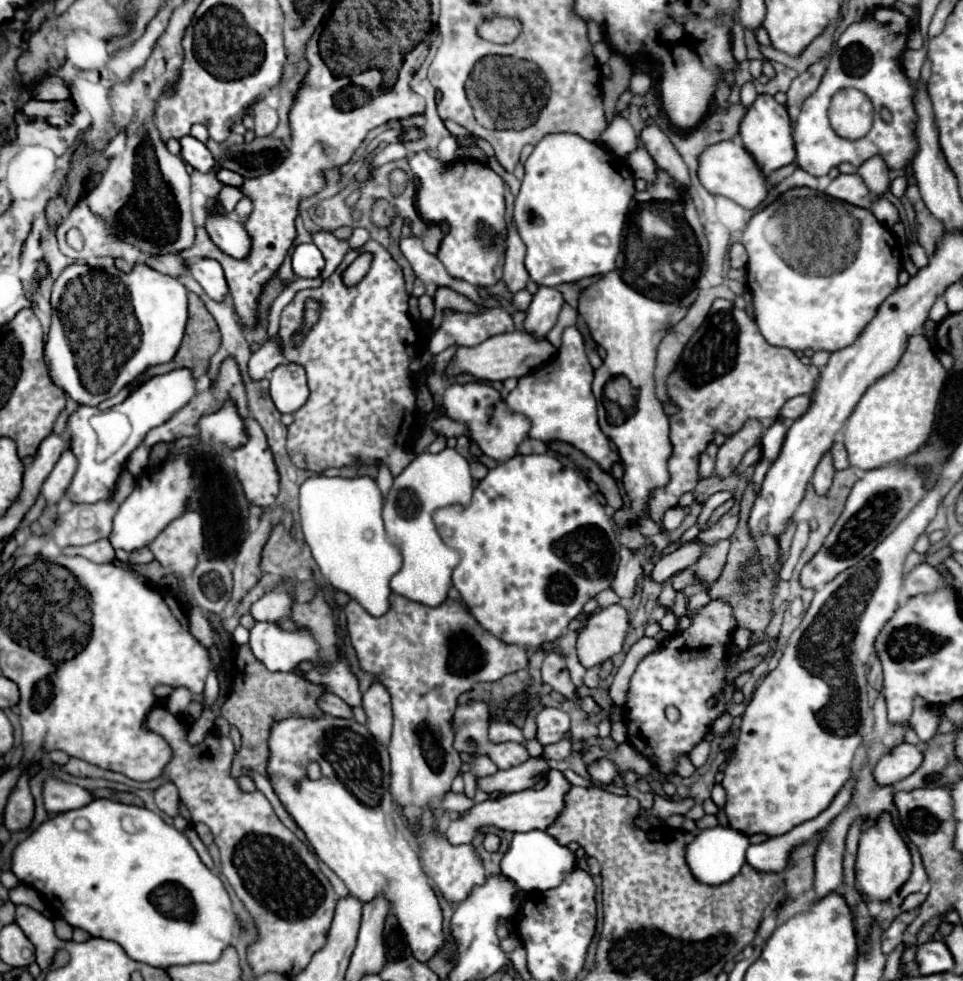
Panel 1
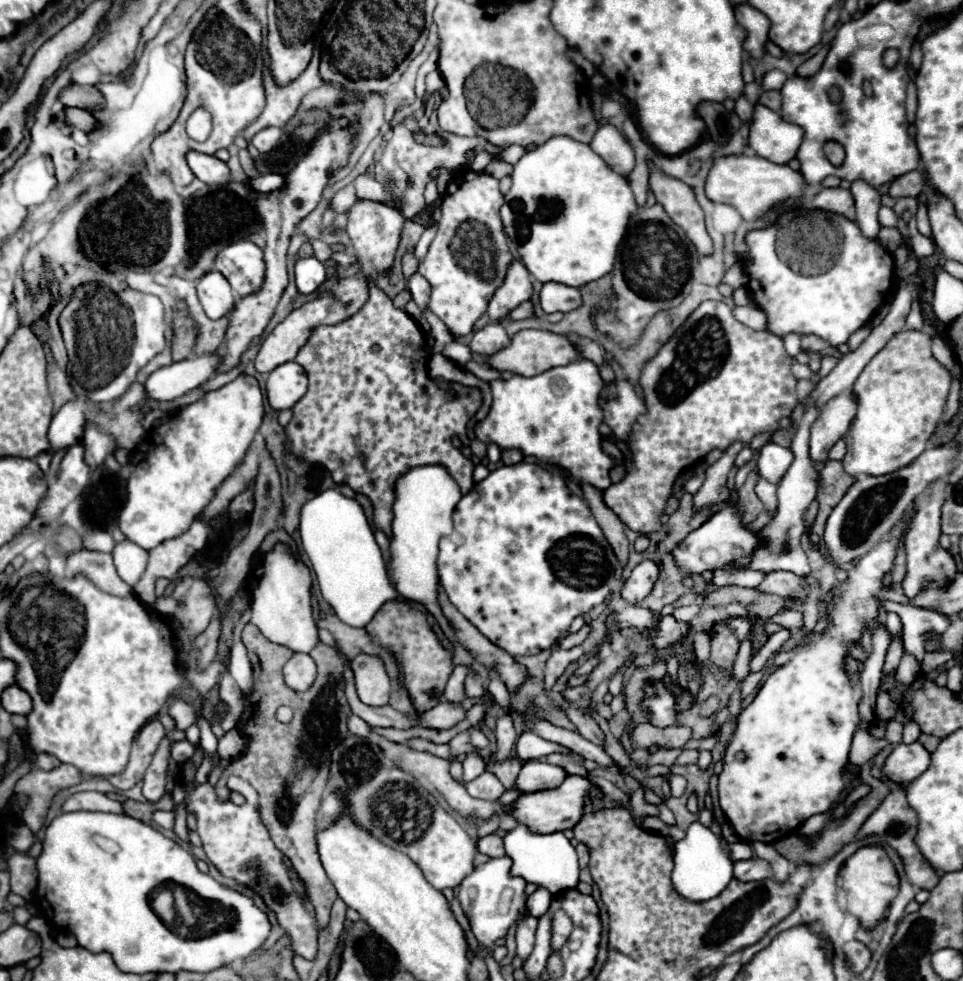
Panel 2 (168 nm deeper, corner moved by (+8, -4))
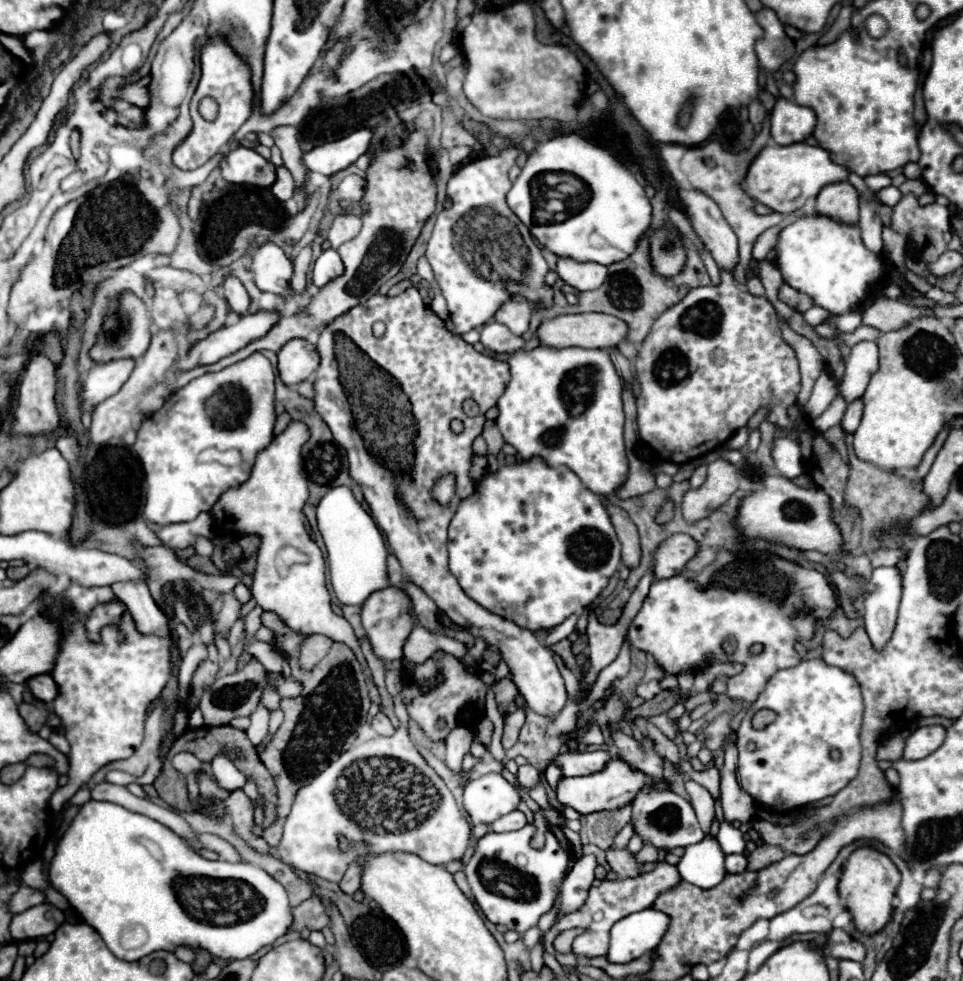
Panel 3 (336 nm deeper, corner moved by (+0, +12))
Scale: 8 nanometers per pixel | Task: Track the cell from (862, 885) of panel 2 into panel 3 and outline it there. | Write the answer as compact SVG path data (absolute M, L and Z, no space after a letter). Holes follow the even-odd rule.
M860 846L850 854L838 884L838 892L844 906L852 912L854 924L860 932L874 934L886 926L892 914L892 898L898 884L900 884L900 872L886 854L878 852L872 846Z

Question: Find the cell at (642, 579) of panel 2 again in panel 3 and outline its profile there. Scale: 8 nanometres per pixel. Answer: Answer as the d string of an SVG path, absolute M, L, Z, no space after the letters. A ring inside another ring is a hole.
M672 534L654 550L654 560L652 560L654 576L662 580L662 578L672 578L680 574L686 562L696 552L698 552L696 540L692 540L686 534Z

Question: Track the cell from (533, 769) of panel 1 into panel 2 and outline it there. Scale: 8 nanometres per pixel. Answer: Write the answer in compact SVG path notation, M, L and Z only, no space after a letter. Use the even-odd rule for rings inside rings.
M530 760L522 766L520 776L516 780L516 788L522 792L538 792L538 790L552 790L558 788L568 772L560 766L540 762L540 760Z

